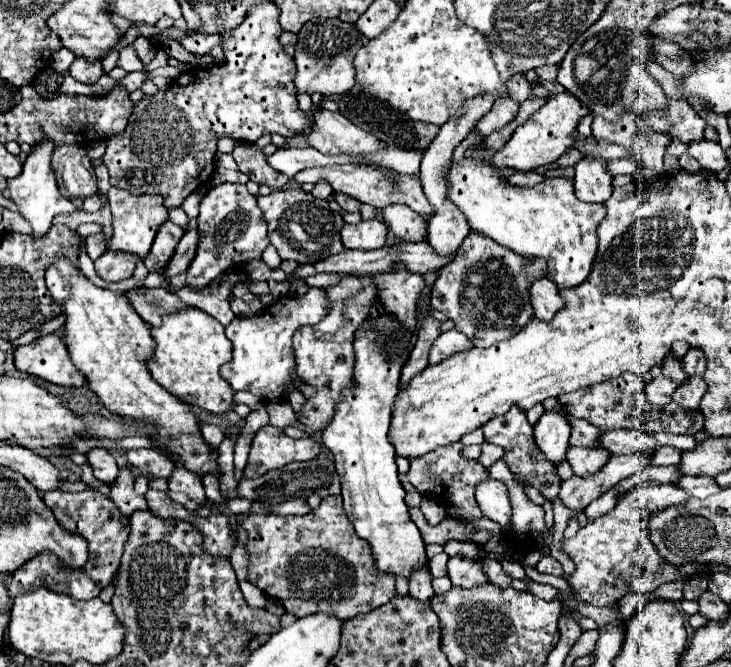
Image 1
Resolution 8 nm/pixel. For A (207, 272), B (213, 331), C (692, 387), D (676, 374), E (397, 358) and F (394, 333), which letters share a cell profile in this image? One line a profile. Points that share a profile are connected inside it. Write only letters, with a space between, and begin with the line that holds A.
A
B
C
D
E F

